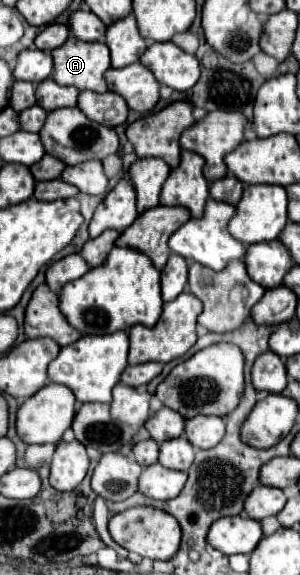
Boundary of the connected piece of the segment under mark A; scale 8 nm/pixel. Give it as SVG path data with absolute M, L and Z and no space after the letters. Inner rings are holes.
M70 36L64 46L52 50L52 58L52 78L58 84L92 92L108 90L104 72L110 68L110 50L104 42L82 42Z

